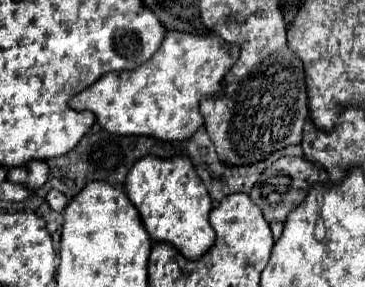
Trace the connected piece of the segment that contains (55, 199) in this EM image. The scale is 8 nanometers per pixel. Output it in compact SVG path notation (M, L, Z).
M51 189L51 191L47 193L47 203L49 203L49 207L51 207L51 209L61 211L61 209L67 205L67 197L65 197L61 191Z

